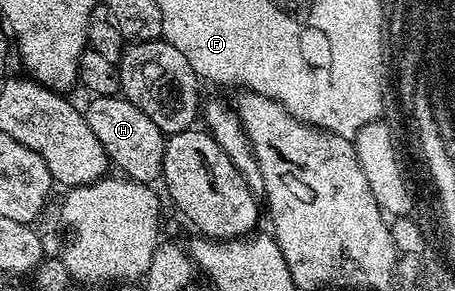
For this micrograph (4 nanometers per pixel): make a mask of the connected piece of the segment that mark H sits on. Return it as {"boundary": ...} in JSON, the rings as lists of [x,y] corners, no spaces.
{"boundary":[[[123,95],[115,97],[92,97],[89,100],[88,109],[83,110],[86,123],[94,135],[98,135],[98,141],[107,151],[109,158],[121,169],[119,172],[125,178],[141,183],[156,183],[161,180],[163,171],[163,153],[166,135],[134,103],[127,101]]]}

